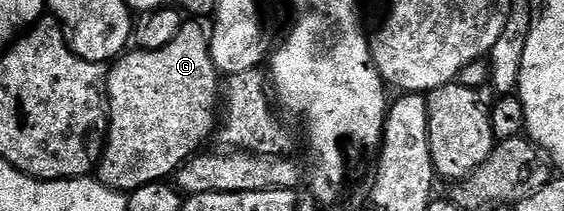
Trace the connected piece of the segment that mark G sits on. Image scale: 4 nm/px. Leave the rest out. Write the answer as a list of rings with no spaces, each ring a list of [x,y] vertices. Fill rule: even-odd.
[[[189,18],[184,21],[179,30],[179,34],[175,36],[174,41],[170,42],[168,46],[163,46],[163,50],[151,50],[146,52],[144,50],[129,50],[124,53],[108,69],[107,72],[107,125],[109,124],[109,145],[105,148],[105,153],[102,154],[101,160],[99,156],[99,163],[95,168],[96,179],[101,183],[106,184],[108,188],[113,188],[116,192],[130,193],[134,192],[139,186],[147,186],[148,184],[159,184],[168,181],[170,177],[176,173],[177,169],[185,163],[191,156],[198,155],[201,143],[208,138],[209,135],[214,135],[215,125],[218,123],[219,116],[219,84],[217,88],[217,79],[219,73],[216,66],[213,65],[211,58],[211,50],[209,49],[209,38],[211,35],[210,29],[205,28],[200,24],[200,19]]]

